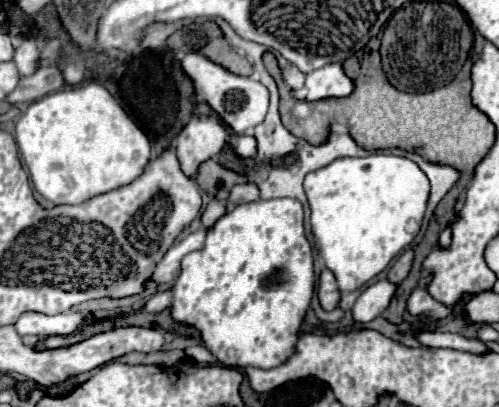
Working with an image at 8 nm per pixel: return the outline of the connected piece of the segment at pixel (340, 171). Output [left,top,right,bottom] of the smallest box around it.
[305,156,429,310]

